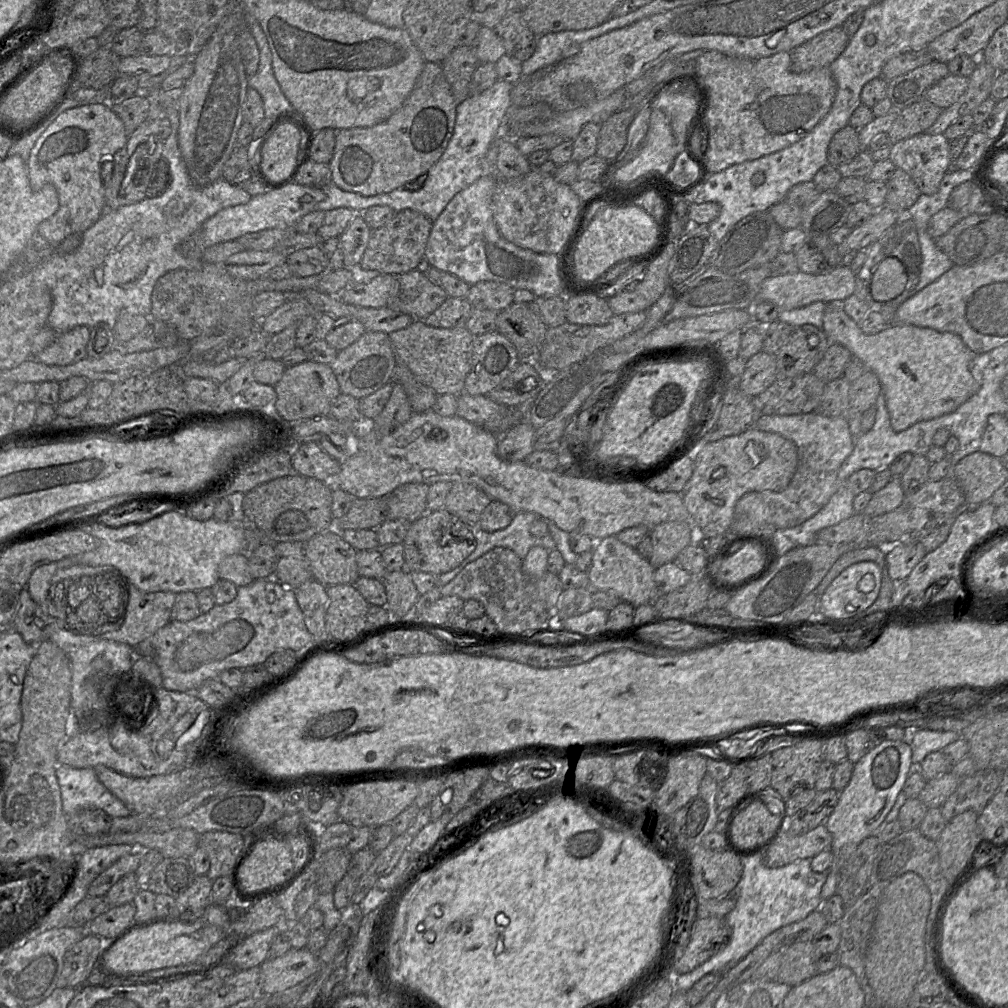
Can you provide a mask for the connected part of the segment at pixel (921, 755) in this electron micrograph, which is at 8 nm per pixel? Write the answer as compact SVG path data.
M916 729L910 732L910 745L912 748L912 762L914 768L930 753L940 751L947 745L959 740L961 733L953 731L936 731L929 729Z

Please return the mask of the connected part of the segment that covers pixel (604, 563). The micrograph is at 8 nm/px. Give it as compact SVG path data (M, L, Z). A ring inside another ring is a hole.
M616 536L595 540L591 566L587 572L592 590L614 591L621 601L636 608L645 603L652 603L657 597L654 572L655 568L647 559L643 558L635 548L620 542Z

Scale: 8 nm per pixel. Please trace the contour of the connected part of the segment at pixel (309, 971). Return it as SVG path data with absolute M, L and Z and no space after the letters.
M306 947L292 948L277 958L268 958L260 965L260 992L283 992L313 975L319 969L319 958Z

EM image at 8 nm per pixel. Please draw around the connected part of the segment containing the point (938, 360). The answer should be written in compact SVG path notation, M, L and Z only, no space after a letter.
M826 303L822 330L831 343L846 347L866 368L876 374L885 397L890 423L895 431L903 431L913 424L955 411L978 390L978 382L970 371L974 354L962 339L950 332L939 332L928 327L892 324L876 334L865 334L859 325L846 315L841 303Z

